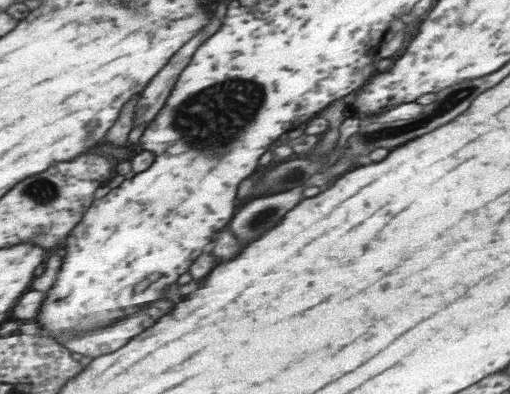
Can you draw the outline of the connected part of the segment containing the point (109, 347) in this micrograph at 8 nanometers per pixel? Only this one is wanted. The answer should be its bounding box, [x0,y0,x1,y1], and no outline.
[65,300,175,358]

